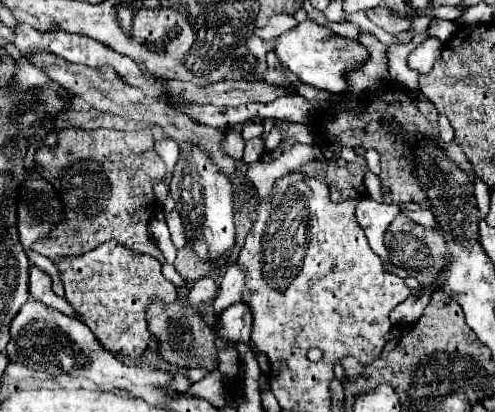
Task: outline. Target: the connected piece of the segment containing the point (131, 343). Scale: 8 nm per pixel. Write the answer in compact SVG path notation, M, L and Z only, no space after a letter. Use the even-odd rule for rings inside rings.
M105 242L105 244L101 244L101 246L97 246L95 250L89 250L87 254L83 254L83 256L73 256L73 258L61 258L61 260L57 260L55 262L55 266L57 266L57 270L59 270L59 280L63 282L63 286L65 286L65 300L71 304L71 308L75 310L75 314L77 314L77 318L83 322L83 324L87 324L89 326L89 330L95 334L95 338L101 342L101 346L105 348L105 350L109 350L113 356L121 356L121 358L131 358L131 360L137 360L137 358L141 358L143 356L143 352L147 350L147 344L149 344L149 338L151 338L151 334L149 334L149 330L147 330L147 320L145 320L145 308L147 308L147 304L149 304L149 300L151 300L151 296L153 294L165 294L167 298L169 296L173 296L175 294L175 298L177 298L177 290L175 290L175 286L161 274L161 264L155 260L155 258L149 258L149 256L145 256L145 254L133 254L129 248L125 248L123 244L119 244L119 242Z

